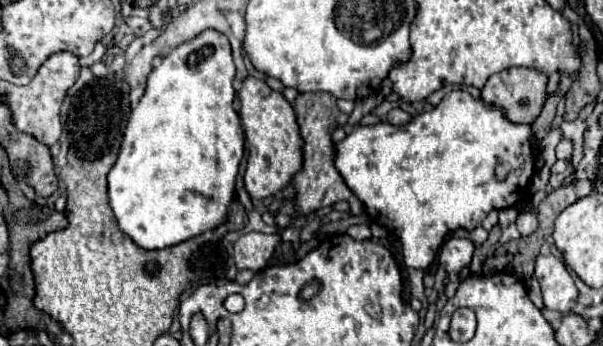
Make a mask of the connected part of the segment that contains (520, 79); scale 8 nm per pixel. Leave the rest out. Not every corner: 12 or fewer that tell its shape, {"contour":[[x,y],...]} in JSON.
{"contour":[[506,68],[488,78],[482,100],[512,122],[532,124],[548,76]]}

